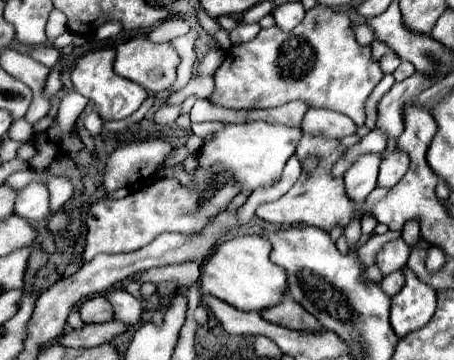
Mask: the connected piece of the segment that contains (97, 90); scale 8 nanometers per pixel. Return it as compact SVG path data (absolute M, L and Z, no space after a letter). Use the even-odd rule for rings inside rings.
M98 49L98 51L90 51L86 53L74 67L72 71L72 85L74 91L78 91L80 95L88 97L94 105L96 105L96 113L104 119L104 121L118 121L118 119L126 119L130 117L134 111L138 111L138 107L144 103L144 99L148 97L148 91L142 89L138 83L128 81L124 77L118 77L112 71L112 63L114 63L114 49Z

